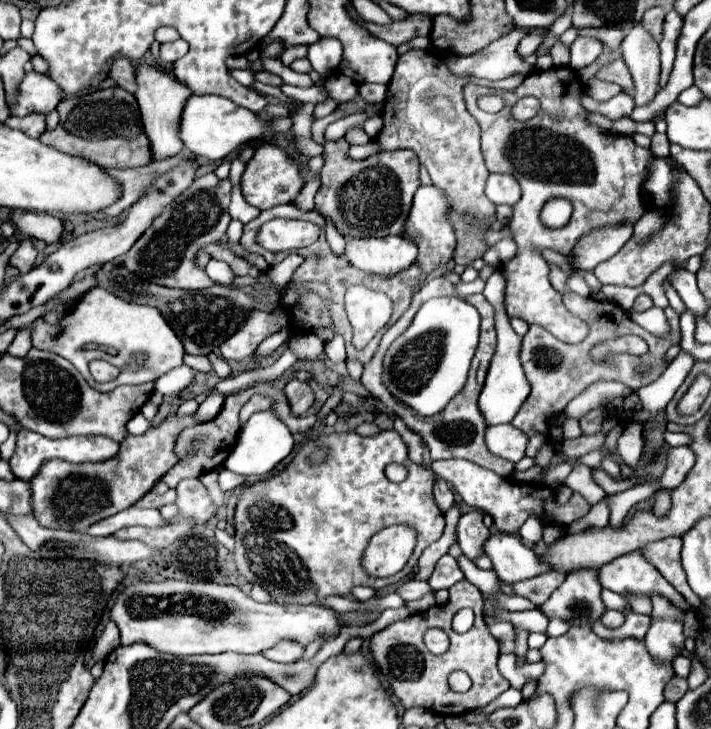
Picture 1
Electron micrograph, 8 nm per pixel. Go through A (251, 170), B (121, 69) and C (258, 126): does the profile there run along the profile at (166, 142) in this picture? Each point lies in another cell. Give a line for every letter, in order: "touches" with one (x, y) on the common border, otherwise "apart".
A: apart
B: touches (135, 79)
C: touches (180, 122)

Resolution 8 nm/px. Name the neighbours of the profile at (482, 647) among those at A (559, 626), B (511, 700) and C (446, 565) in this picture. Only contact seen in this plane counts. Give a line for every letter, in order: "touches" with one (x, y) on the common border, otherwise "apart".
A: apart
B: touches (493, 700)
C: touches (456, 583)

